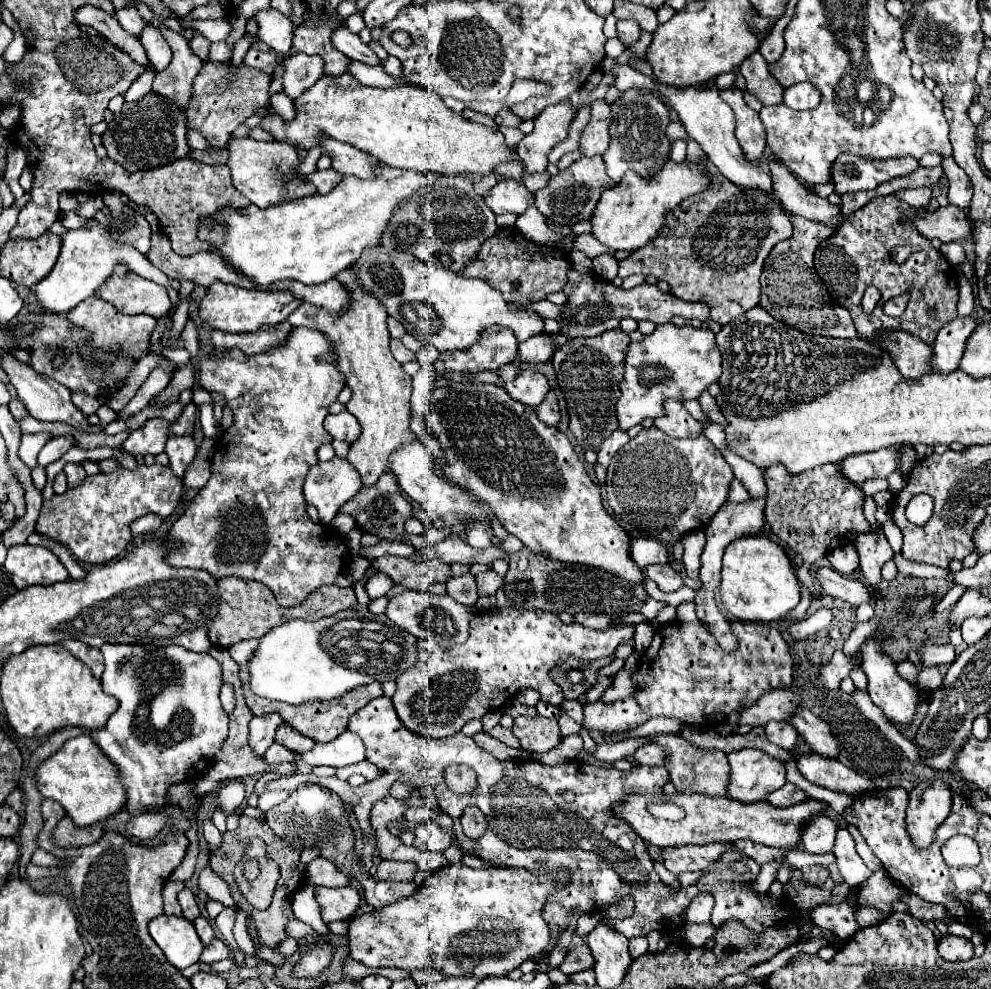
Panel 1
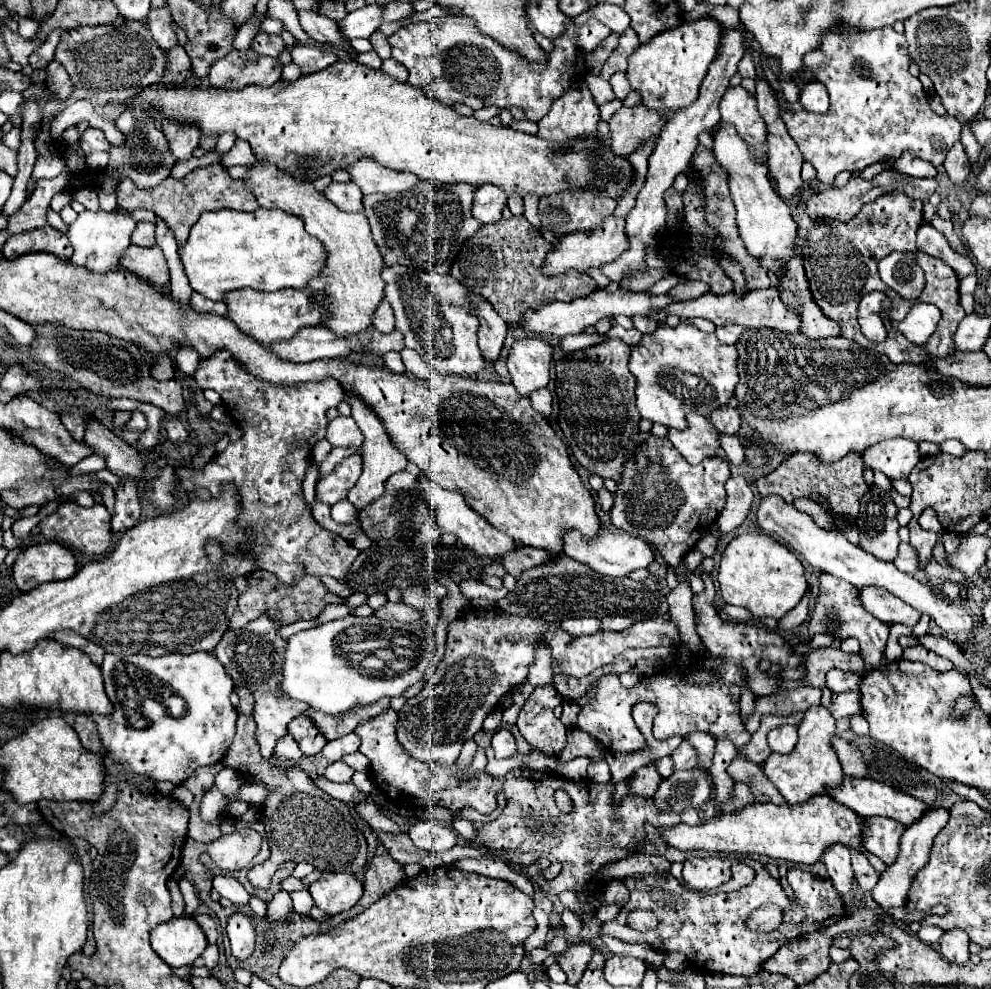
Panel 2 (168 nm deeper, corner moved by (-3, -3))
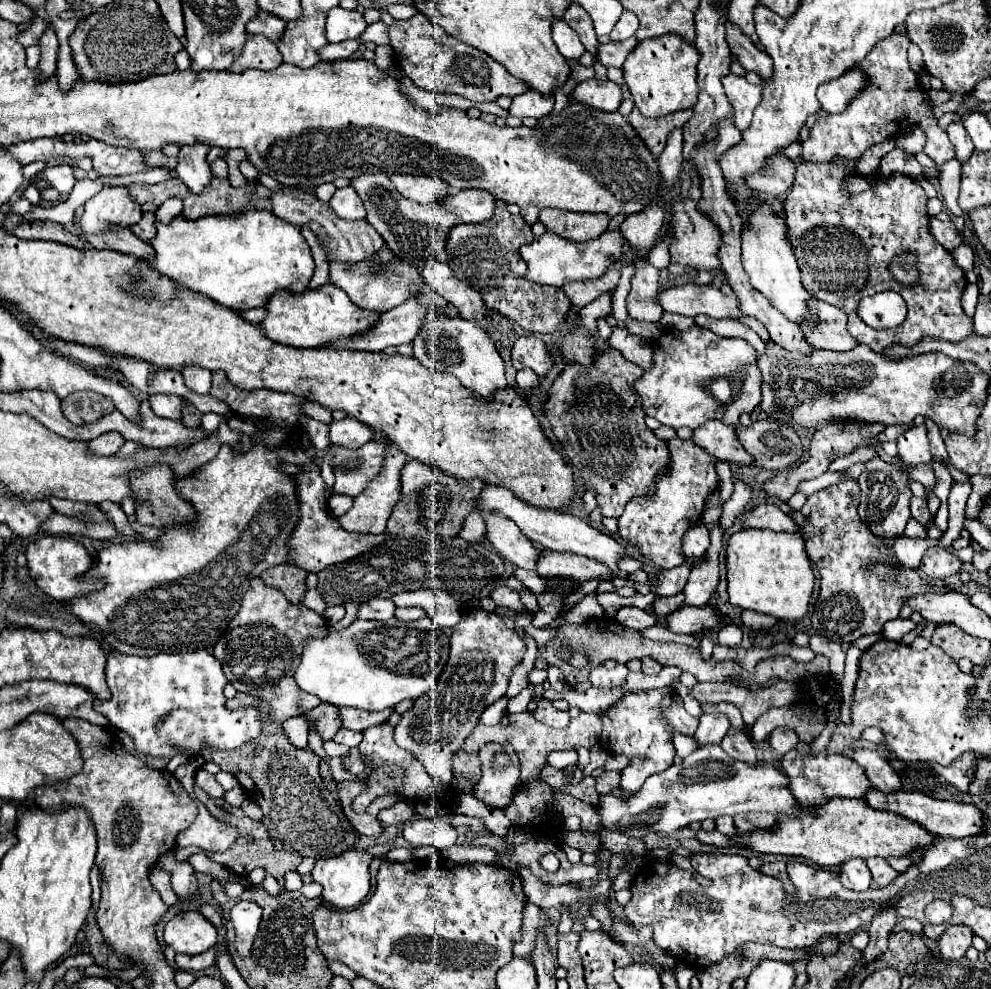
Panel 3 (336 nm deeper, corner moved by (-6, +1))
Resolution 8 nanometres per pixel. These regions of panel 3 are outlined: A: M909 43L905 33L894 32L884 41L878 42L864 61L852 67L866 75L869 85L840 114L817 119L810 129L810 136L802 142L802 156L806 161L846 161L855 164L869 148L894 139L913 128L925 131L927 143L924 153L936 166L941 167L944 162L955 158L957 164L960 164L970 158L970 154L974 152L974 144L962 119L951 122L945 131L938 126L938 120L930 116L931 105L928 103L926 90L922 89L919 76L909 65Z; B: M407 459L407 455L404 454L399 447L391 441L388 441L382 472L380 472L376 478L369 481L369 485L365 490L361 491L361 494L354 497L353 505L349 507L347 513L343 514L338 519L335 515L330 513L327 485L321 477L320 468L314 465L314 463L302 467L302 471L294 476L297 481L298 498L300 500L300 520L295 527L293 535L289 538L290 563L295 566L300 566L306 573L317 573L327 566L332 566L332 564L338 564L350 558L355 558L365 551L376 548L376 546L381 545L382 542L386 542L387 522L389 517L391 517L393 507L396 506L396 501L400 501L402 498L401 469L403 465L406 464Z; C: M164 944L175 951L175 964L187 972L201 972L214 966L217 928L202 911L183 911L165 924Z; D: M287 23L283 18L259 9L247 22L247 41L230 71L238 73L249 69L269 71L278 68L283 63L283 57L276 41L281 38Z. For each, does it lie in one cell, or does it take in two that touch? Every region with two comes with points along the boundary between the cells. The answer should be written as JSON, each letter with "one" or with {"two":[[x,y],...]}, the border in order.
{"A":{"two":[[946,131],[951,144],[956,157]]},"B":{"two":[[338,519],[339,523],[349,531],[385,533]]},"C":{"two":[[213,947],[209,947],[200,953],[176,953]]},"D":{"two":[[248,35],[262,34],[269,40],[275,41]]}}

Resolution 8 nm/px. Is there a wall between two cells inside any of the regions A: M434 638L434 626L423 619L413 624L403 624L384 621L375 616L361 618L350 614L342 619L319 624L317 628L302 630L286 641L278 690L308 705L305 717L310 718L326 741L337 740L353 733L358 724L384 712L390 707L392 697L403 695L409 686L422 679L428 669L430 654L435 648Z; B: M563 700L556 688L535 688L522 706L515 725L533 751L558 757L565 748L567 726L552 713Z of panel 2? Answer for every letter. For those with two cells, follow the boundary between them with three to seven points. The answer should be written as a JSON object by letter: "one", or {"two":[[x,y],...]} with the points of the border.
{"A":{"two":[[390,698],[382,696],[371,703],[358,704],[344,712],[335,714],[309,708]]},"B":"one"}

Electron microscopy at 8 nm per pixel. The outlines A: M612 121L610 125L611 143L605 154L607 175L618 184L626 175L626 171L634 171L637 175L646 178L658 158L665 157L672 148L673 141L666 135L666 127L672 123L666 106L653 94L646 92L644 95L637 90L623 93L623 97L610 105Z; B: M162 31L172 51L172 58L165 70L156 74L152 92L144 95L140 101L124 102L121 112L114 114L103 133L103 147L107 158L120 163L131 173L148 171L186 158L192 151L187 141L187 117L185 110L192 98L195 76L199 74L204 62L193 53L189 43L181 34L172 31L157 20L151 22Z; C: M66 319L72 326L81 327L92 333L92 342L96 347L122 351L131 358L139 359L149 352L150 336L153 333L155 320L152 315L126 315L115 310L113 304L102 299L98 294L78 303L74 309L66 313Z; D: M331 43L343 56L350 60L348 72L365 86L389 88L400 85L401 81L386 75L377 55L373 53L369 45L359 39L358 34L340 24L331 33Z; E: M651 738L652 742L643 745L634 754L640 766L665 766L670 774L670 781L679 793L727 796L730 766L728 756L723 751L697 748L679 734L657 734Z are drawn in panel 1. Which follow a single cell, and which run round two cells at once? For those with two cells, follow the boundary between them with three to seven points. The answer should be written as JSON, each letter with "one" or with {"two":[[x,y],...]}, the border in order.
{"A":"one","B":{"two":[[152,92],[161,95],[184,111]]},"C":"one","D":{"two":[[350,60],[353,59],[366,64],[380,64]]},"E":{"two":[[652,742],[659,744],[667,752],[667,759],[663,763],[664,765]]}}

